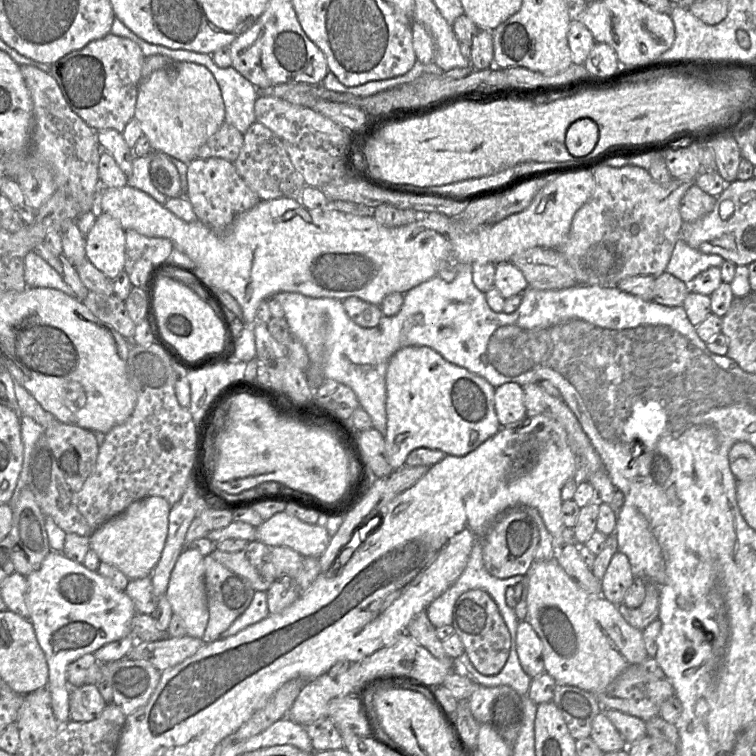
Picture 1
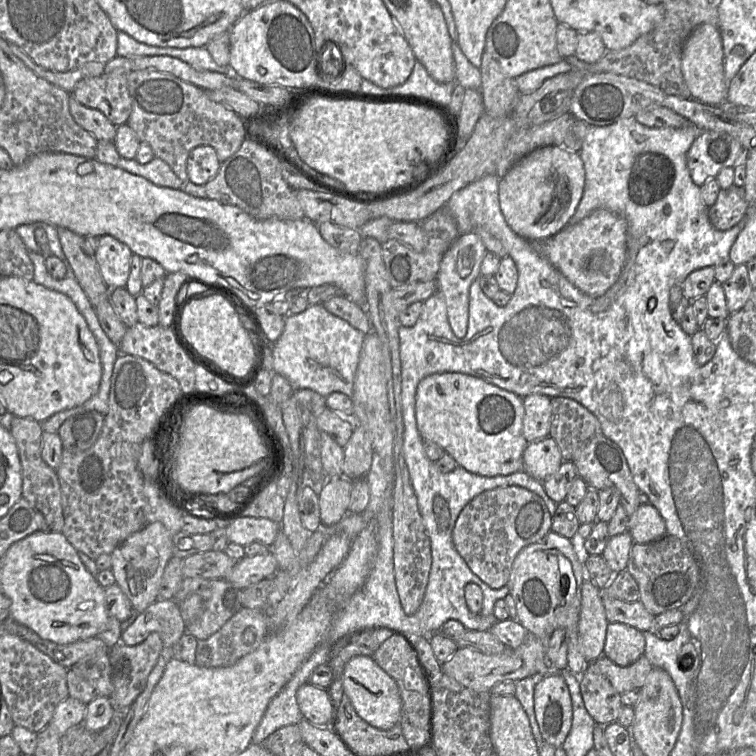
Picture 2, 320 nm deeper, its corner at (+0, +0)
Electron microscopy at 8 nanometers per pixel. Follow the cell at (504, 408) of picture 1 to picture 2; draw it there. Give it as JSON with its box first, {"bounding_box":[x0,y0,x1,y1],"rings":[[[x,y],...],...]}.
{"bounding_box":[522,394,552,443],"rings":[[[545,394],[522,397],[524,416],[522,431],[528,443],[549,436],[552,416],[551,398]]]}

